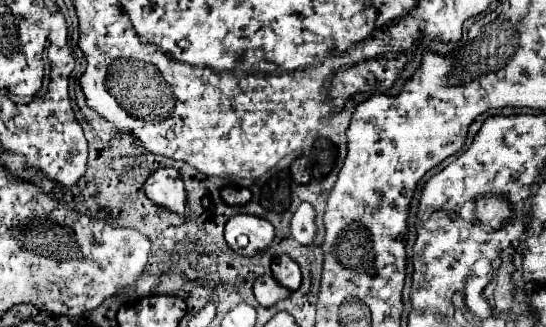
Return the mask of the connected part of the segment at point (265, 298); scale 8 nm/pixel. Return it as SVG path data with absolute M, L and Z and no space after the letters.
M262 275L258 281L254 281L254 297L262 307L272 307L278 301L290 297L290 291L282 285L278 285L272 275Z

